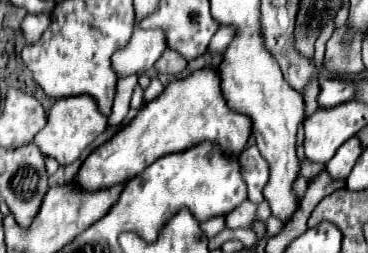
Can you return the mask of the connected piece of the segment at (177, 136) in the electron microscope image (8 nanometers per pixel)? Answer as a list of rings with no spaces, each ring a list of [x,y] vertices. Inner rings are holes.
[[[197,70],[187,78],[171,82],[159,98],[145,104],[139,114],[127,126],[123,126],[111,140],[95,148],[85,158],[71,182],[81,186],[85,192],[111,188],[143,172],[147,168],[147,158],[155,162],[165,154],[187,150],[205,140],[215,142],[223,150],[223,154],[237,156],[243,152],[249,134],[251,120],[245,114],[227,108],[221,96],[217,70]]]

